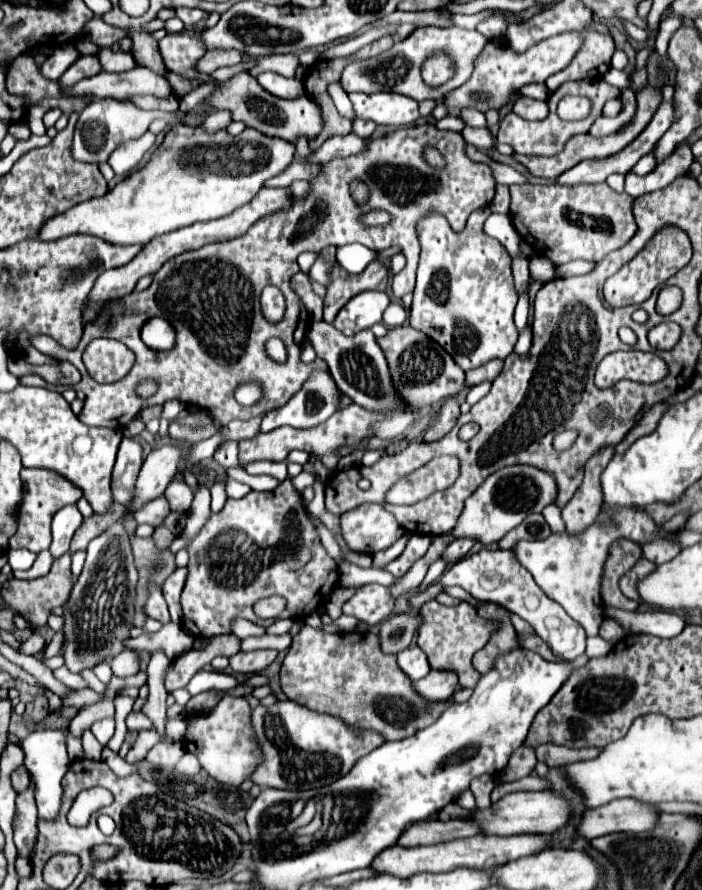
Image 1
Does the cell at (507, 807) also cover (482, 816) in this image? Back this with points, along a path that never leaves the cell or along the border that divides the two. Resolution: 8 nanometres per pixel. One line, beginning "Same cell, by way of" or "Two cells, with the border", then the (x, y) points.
Same cell, by way of (495, 818)

